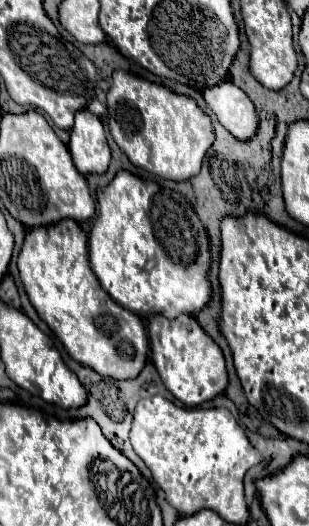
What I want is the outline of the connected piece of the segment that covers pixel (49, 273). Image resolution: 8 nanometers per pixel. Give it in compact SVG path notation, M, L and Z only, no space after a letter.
M70 218L52 226L32 228L18 256L24 290L38 316L80 364L114 380L130 380L148 360L148 334L142 318L116 304L102 290L88 262L88 236Z

